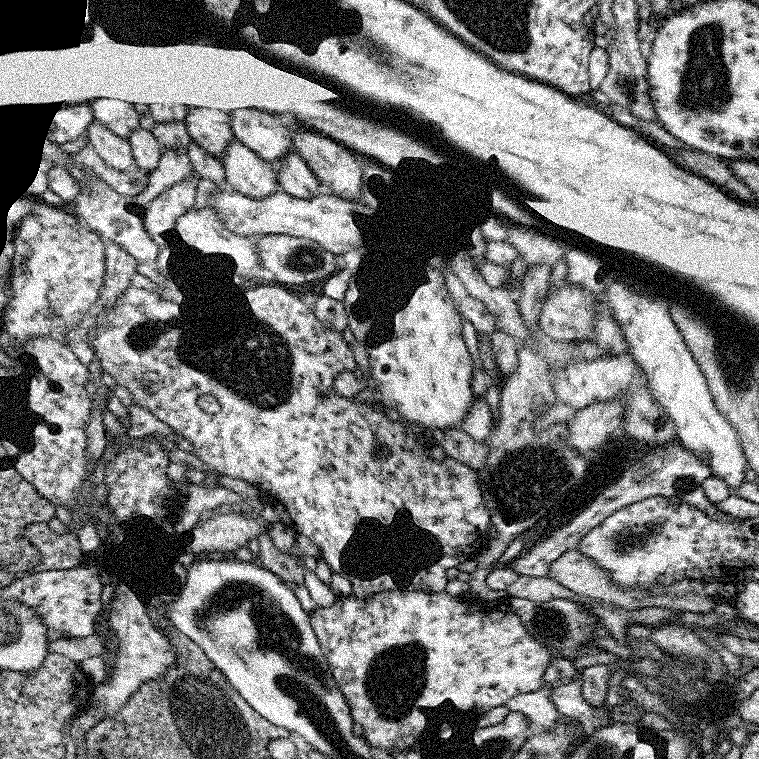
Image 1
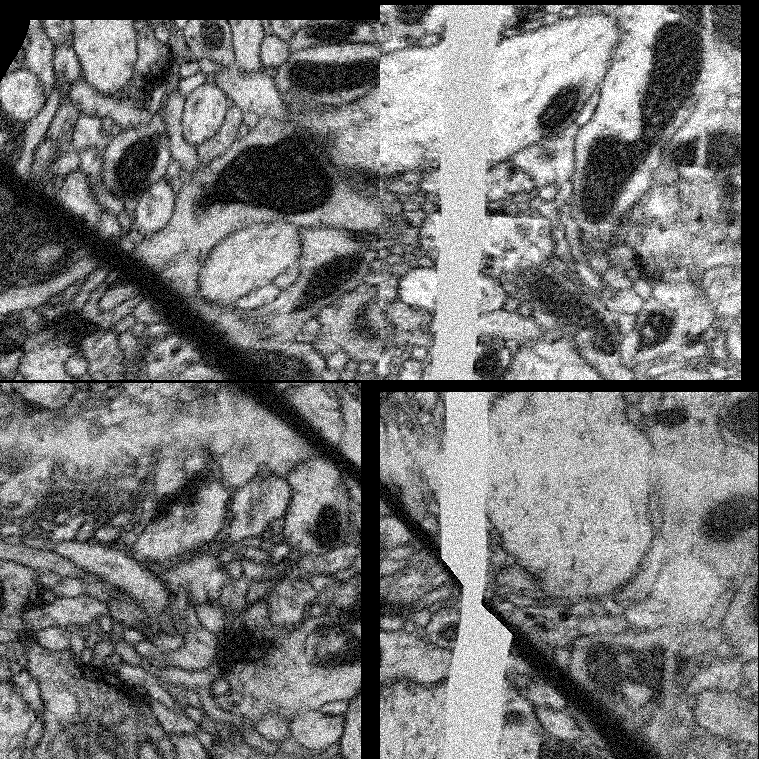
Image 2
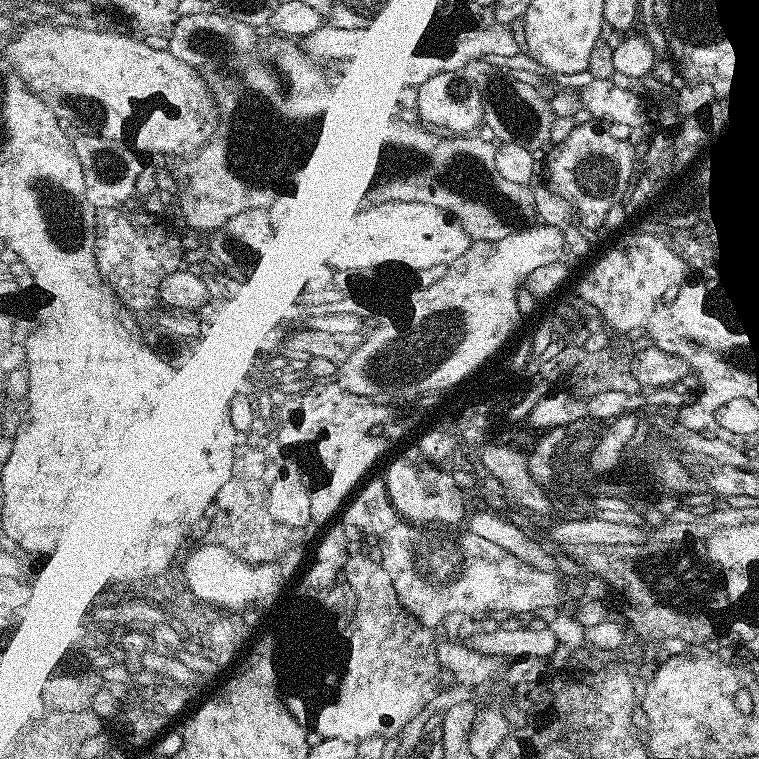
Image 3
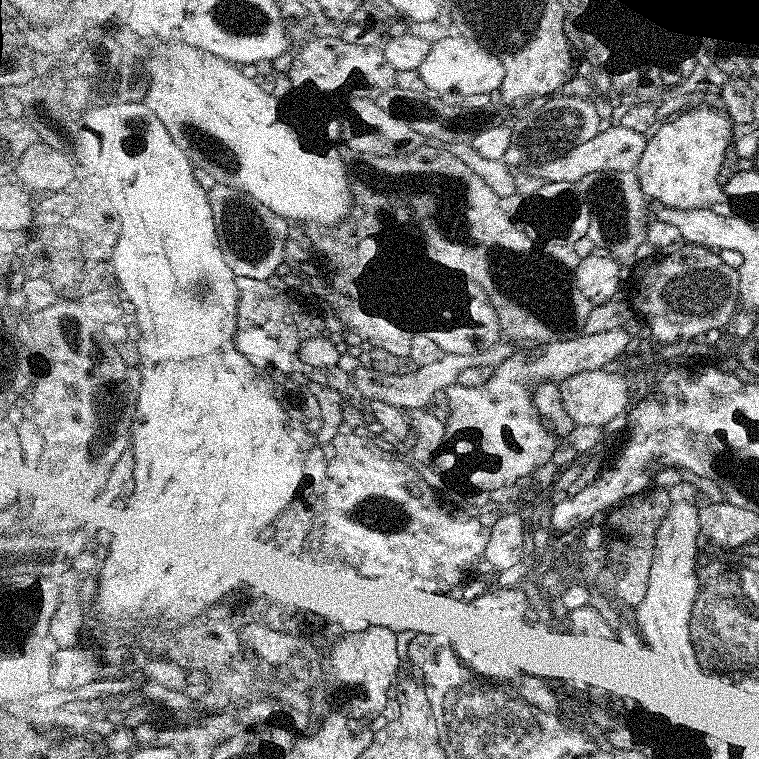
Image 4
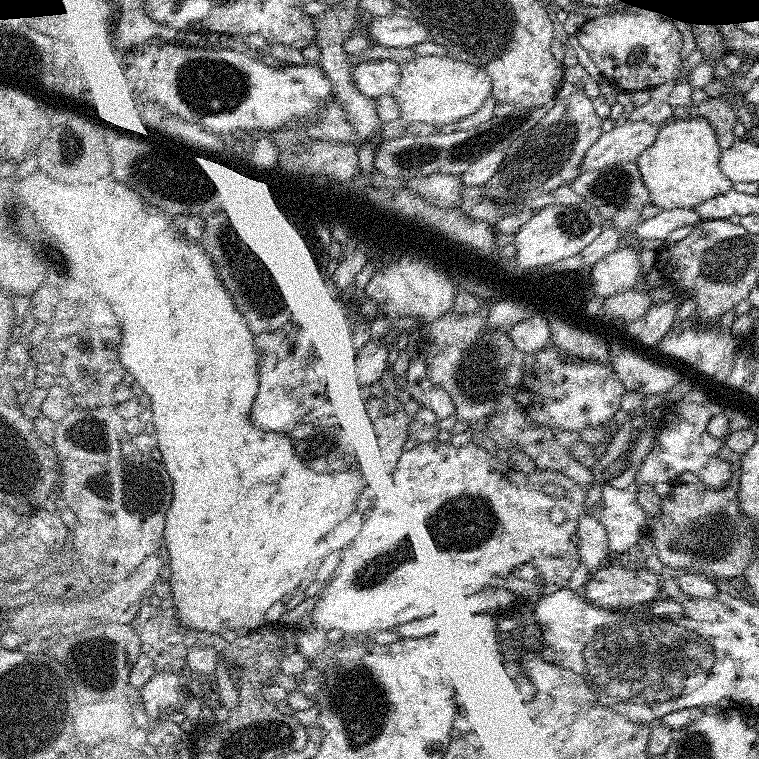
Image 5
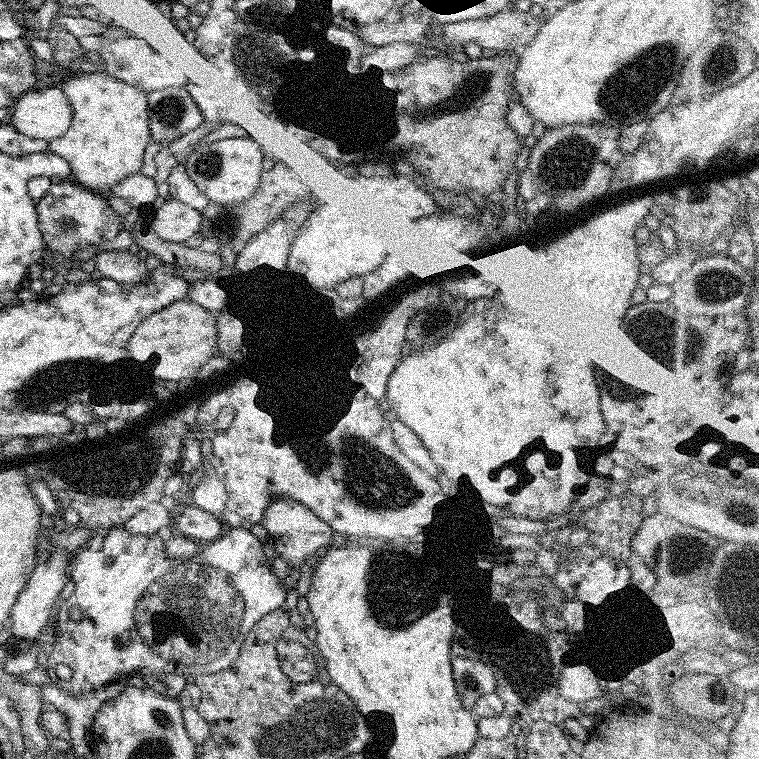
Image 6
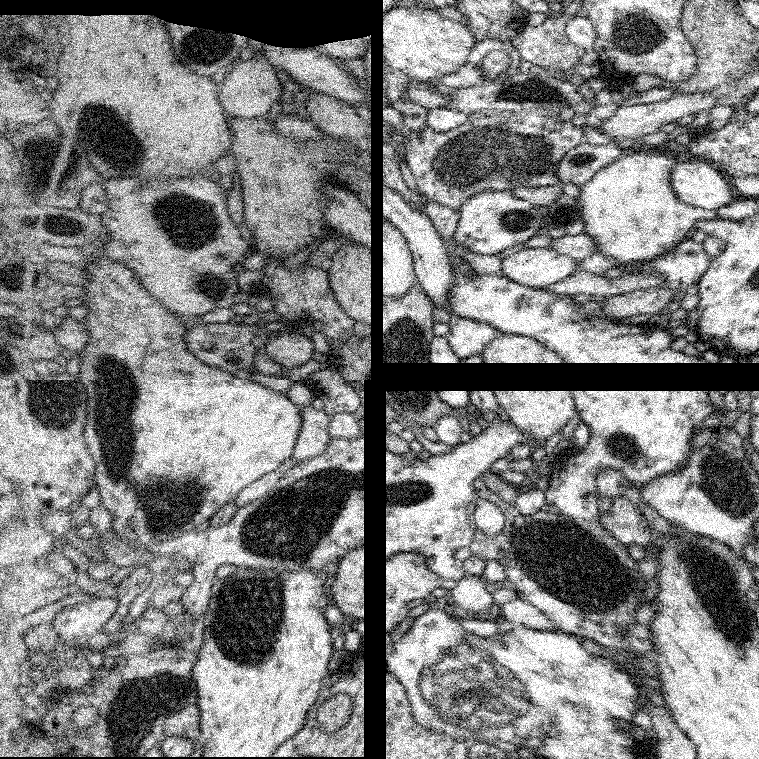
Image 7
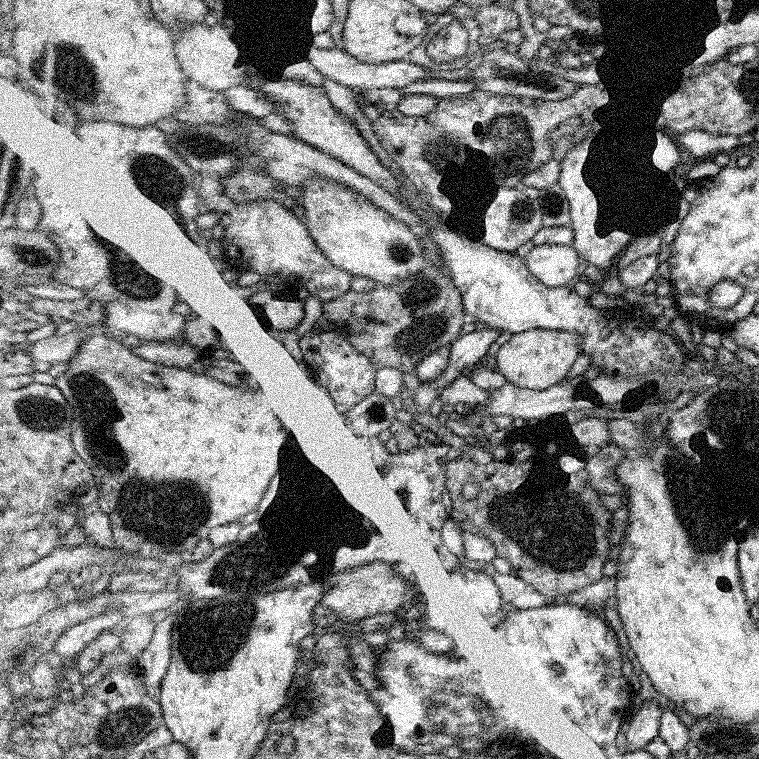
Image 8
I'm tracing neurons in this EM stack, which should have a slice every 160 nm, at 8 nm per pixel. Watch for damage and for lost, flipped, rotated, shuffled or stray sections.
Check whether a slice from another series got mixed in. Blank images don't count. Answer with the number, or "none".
1

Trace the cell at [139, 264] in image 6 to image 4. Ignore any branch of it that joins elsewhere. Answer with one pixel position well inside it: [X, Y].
[492, 440]

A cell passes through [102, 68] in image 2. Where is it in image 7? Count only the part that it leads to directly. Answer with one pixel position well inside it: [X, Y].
[637, 215]

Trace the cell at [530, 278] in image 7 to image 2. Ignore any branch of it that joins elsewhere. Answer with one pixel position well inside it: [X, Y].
[154, 209]

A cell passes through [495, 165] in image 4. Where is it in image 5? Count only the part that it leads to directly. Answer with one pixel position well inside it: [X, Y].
[447, 190]

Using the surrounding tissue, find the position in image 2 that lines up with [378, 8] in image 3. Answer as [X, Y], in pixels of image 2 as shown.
[218, 43]

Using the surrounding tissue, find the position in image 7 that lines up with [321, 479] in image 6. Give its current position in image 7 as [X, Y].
[343, 530]

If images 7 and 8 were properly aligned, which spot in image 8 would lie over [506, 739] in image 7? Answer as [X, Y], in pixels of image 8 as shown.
[502, 758]

